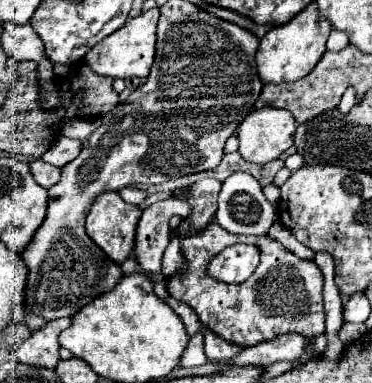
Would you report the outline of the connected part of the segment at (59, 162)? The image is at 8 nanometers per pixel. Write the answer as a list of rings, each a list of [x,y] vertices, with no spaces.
[[[59,136],[59,140],[55,140],[51,144],[51,148],[41,156],[45,162],[57,166],[57,168],[63,168],[65,164],[69,164],[81,150],[81,142],[79,140],[73,140],[73,138],[67,138],[67,136]]]

